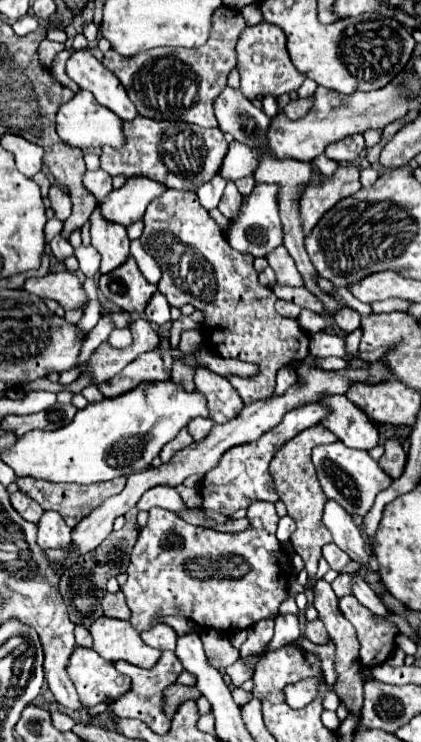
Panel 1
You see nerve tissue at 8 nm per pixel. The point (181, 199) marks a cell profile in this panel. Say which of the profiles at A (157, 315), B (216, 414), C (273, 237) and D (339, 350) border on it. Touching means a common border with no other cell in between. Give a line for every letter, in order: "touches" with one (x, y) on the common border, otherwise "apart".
A: touches (165, 298)
B: touches (235, 389)
C: touches (238, 250)
D: touches (308, 344)

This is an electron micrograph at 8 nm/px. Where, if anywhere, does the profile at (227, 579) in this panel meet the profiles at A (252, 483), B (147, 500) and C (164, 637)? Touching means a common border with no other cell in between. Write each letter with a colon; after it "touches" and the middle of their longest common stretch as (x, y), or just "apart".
A: touches (261, 500)
B: touches (162, 508)
C: touches (148, 628)

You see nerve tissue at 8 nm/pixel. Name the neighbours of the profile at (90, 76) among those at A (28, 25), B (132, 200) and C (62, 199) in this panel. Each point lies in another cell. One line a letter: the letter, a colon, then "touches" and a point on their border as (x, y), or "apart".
A: apart
B: apart
C: apart

